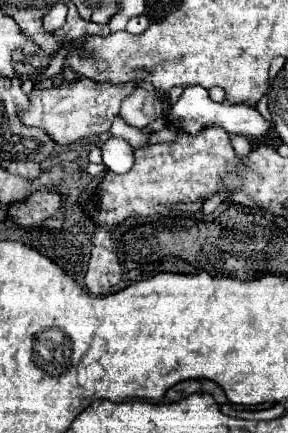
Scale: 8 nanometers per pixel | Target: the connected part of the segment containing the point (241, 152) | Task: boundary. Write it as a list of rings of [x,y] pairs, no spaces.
[[[230,134],[230,140],[232,140],[232,146],[234,146],[234,150],[236,150],[236,154],[238,154],[238,156],[246,156],[246,154],[252,150],[250,140],[248,140],[246,136]]]

